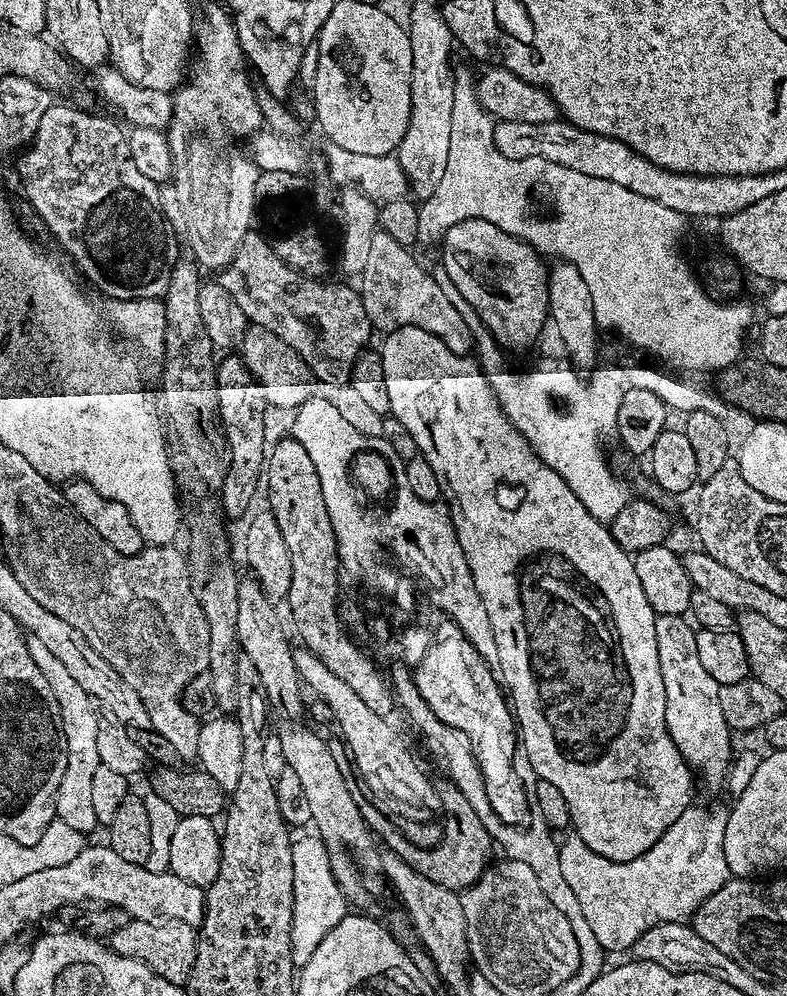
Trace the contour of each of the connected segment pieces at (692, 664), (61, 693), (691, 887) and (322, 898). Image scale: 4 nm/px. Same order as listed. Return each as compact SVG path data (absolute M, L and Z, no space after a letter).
M657 616L654 638L658 638L658 666L662 670L662 686L666 686L666 730L674 746L678 746L682 758L694 769L695 775L699 779L700 776L704 779L706 787L716 788L719 784L721 787L725 783L734 759L734 751L732 752L734 733L728 727L722 714L722 706L718 702L721 684L710 676L698 658L696 631L697 629L684 616Z
M29 635L26 643L38 670L42 670L42 675L46 678L46 683L53 691L54 700L59 706L60 729L65 743L65 761L62 779L58 790L55 791L55 798L58 802L64 802L64 800L86 802L91 797L91 781L94 778L94 772L101 764L97 750L98 712L94 710L95 705L92 698L82 690L78 683L74 682L62 662L46 650L44 641L39 635Z
M693 806L687 808L658 838L658 842L646 854L634 858L625 864L616 864L610 858L602 858L602 854L594 854L586 842L578 835L569 835L568 841L559 845L560 853L554 862L560 867L560 876L566 887L572 891L576 904L580 907L580 916L588 927L588 932L608 952L620 952L628 948L639 936L647 937L654 926L666 922L684 922L696 913L714 894L714 890L721 888L730 878L726 854L724 853L724 831L728 821L729 809L720 806L708 810Z
M319 834L312 836L297 835L292 842L294 866L294 910L290 926L290 946L292 963L302 966L310 962L310 954L318 950L318 942L338 926L349 915L350 904L345 900L342 890L332 873L328 847Z

